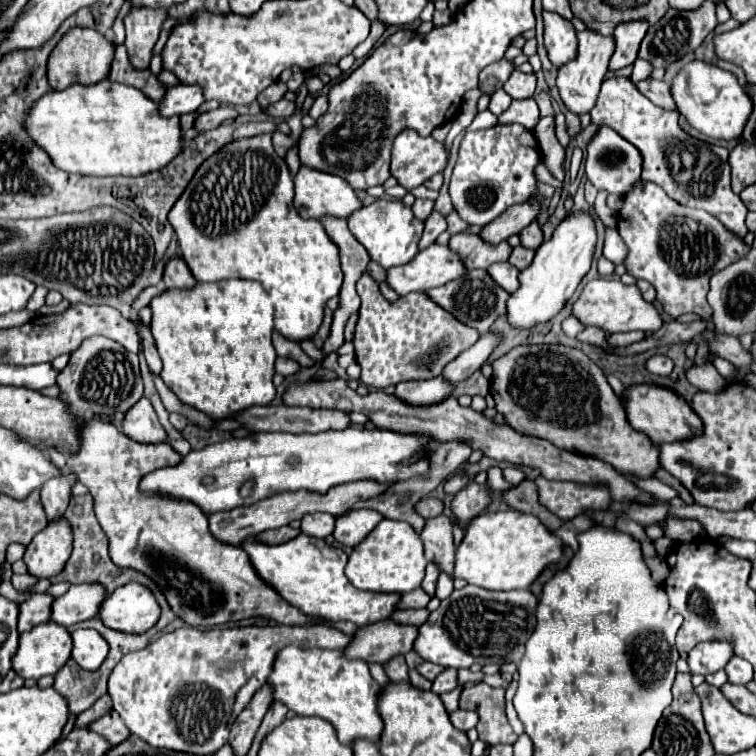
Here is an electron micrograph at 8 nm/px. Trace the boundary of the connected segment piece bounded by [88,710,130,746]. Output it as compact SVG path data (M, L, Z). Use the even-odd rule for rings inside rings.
M110 710L108 714L104 714L102 718L94 720L92 724L88 724L96 734L102 734L112 746L120 744L122 740L126 740L130 736L130 730L126 728L126 724L122 722L122 718L118 718L118 714L114 714L114 710Z

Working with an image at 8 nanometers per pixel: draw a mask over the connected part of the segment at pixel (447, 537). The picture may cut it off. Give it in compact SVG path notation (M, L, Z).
M440 514L436 518L428 518L426 526L422 528L420 538L422 538L424 548L426 548L426 558L436 560L444 572L452 574L456 546L452 540L450 518L444 514Z

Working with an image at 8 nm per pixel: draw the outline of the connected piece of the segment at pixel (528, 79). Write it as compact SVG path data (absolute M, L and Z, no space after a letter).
M514 70L510 74L510 78L504 82L504 90L514 98L514 100L522 100L522 98L532 98L534 90L536 90L536 76L534 74L524 74L520 70Z

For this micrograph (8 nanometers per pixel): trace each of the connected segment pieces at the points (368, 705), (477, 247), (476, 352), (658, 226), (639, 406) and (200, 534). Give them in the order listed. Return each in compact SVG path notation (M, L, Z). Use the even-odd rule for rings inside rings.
M292 644L278 652L268 682L274 686L274 698L298 716L320 716L328 720L336 728L342 744L352 746L356 740L380 742L384 730L384 722L378 712L382 686L370 676L366 662L348 660L340 650L304 650Z
M456 234L450 238L448 246L462 258L466 270L488 268L494 262L504 262L512 252L508 242L490 246L482 238L478 238L478 234Z
M494 334L480 336L474 346L470 346L458 358L454 358L448 366L444 366L440 376L446 378L448 382L454 382L454 384L470 378L470 374L476 372L484 364L484 360L490 356L490 352L494 350L496 344L498 344L498 338Z
M638 182L630 194L624 194L622 208L616 214L618 234L622 236L628 256L624 260L626 272L636 280L646 280L656 290L656 302L664 314L678 318L680 314L700 314L712 318L706 294L710 290L712 274L734 264L750 252L750 246L726 230L718 218L704 210L686 208L674 202L658 184Z
M638 384L638 386L626 388L624 408L628 414L628 422L634 426L634 430L648 434L656 446L666 444L666 442L690 440L702 434L702 420L698 420L692 406L680 394L674 394L672 390L662 388L662 386Z
M92 420L82 426L82 446L78 454L72 454L68 458L68 470L76 476L78 482L88 486L90 494L94 496L94 512L110 540L110 558L114 560L114 564L140 570L148 574L152 580L156 580L162 592L166 594L166 600L170 602L172 610L190 626L220 626L226 622L238 622L256 616L270 618L286 626L328 624L324 618L310 618L302 614L298 608L290 606L270 584L266 584L258 576L242 546L228 546L218 542L208 532L208 518L196 504L138 492L138 482L144 474L168 464L178 464L180 458L182 456L178 456L178 452L174 452L174 448L168 442L140 444L128 438L116 426L106 424L102 420Z

